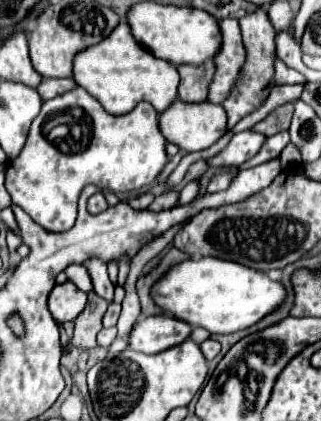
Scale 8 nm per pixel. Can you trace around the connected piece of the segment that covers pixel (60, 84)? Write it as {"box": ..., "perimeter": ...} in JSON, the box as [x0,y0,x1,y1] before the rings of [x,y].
{"box":[36,79,76,101],"perimeter":[[[44,79],[36,91],[46,101],[46,99],[52,99],[52,97],[56,97],[60,93],[66,93],[72,87],[76,89],[76,81],[74,79]]]}

